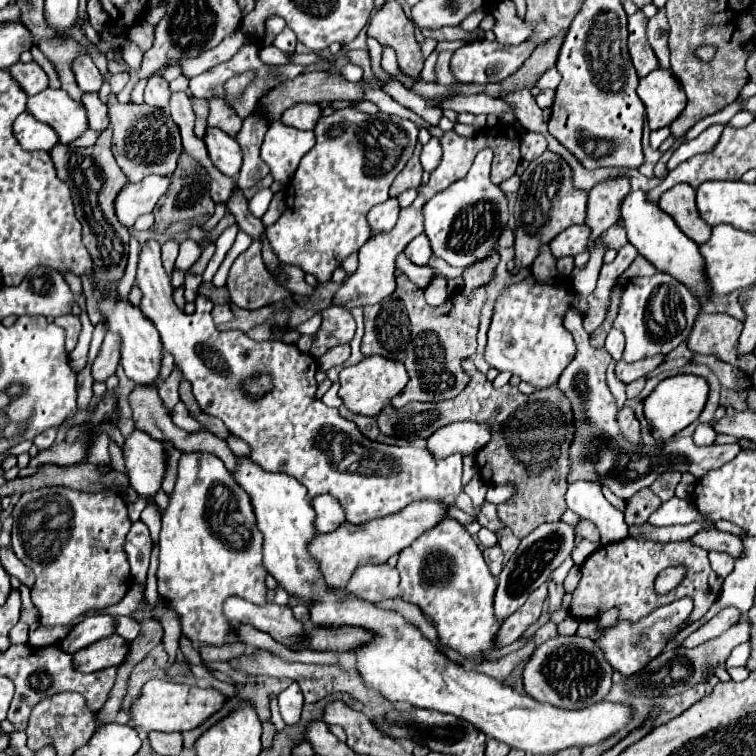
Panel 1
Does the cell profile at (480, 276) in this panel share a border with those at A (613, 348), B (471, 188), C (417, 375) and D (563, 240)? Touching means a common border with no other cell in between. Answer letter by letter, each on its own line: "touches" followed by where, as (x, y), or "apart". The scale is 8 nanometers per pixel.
A: apart
B: touches (481, 261)
C: touches (472, 294)
D: apart

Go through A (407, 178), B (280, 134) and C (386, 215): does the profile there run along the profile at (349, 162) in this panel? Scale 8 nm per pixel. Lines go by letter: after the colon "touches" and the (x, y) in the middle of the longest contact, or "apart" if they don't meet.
A: touches (402, 170)
B: touches (303, 156)
C: touches (367, 214)

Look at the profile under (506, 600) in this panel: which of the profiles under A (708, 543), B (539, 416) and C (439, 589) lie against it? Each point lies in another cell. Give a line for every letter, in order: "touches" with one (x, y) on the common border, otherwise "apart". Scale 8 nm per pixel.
A: apart
B: touches (538, 526)
C: touches (494, 600)

